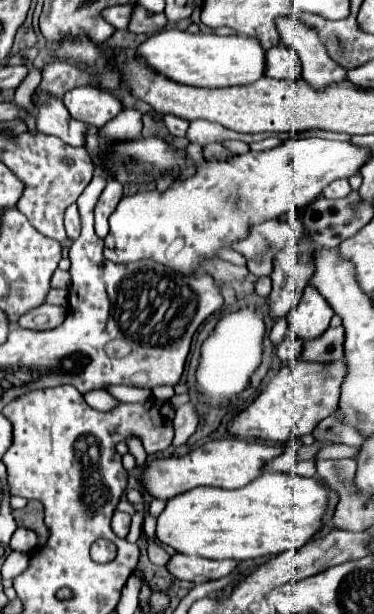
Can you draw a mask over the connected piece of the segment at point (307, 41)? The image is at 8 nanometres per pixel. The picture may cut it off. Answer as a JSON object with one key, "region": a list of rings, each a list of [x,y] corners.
{"region":[[[298,16],[278,18],[276,26],[278,26],[280,40],[292,46],[300,54],[304,66],[304,78],[310,86],[322,90],[330,82],[340,82],[346,78],[346,68],[338,66],[328,56],[328,50],[322,38],[318,36],[318,32],[314,32],[314,28],[298,20]]]}

